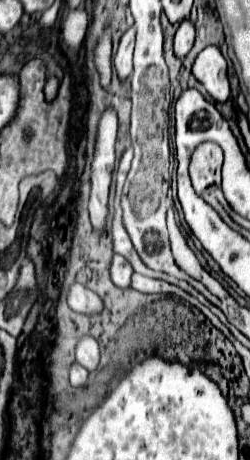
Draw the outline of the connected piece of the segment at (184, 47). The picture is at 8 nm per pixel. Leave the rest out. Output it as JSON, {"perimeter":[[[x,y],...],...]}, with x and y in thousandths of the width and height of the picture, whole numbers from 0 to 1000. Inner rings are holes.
{"perimeter":[[[740,41],[716,54],[708,72],[700,72],[700,102],[692,102],[700,107],[700,124],[732,128],[764,111],[772,89],[780,89],[780,59],[772,59],[772,50],[756,41]]]}

